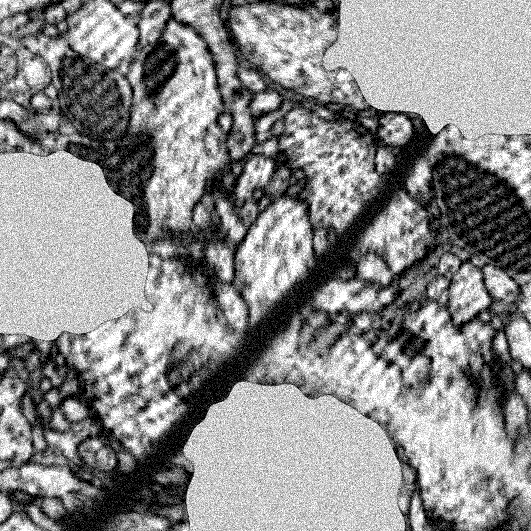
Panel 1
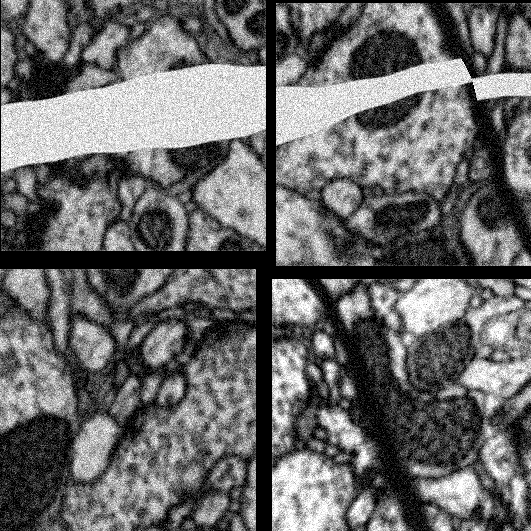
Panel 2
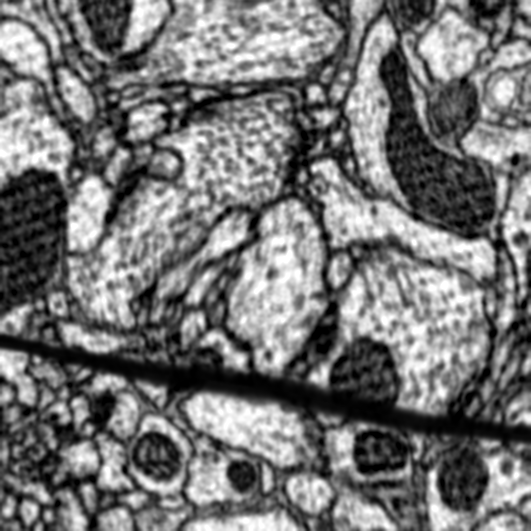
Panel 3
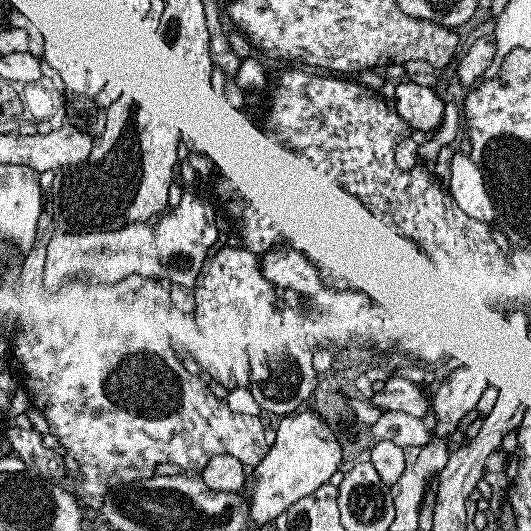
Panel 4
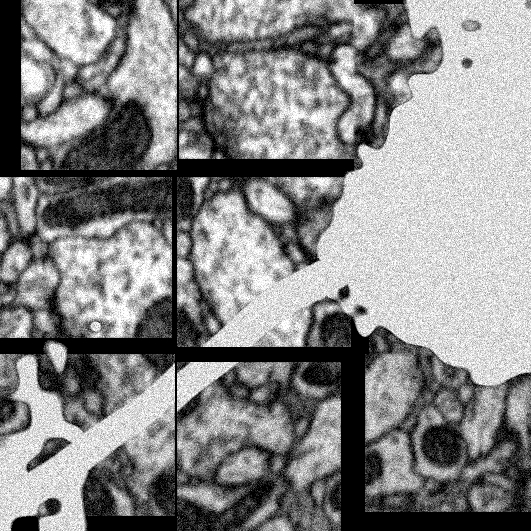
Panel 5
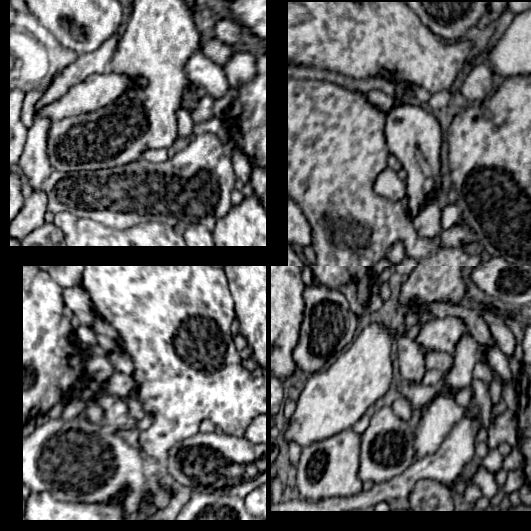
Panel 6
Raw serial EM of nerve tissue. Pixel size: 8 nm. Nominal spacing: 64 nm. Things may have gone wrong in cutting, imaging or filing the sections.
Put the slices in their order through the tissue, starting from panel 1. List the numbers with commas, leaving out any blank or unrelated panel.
1, 2, 3, 4, 5, 6

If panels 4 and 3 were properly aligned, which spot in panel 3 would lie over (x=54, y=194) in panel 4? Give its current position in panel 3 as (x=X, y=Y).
(x=489, y=194)

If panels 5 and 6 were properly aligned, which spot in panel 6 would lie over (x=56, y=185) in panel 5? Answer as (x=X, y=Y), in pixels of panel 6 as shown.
(x=64, y=168)

